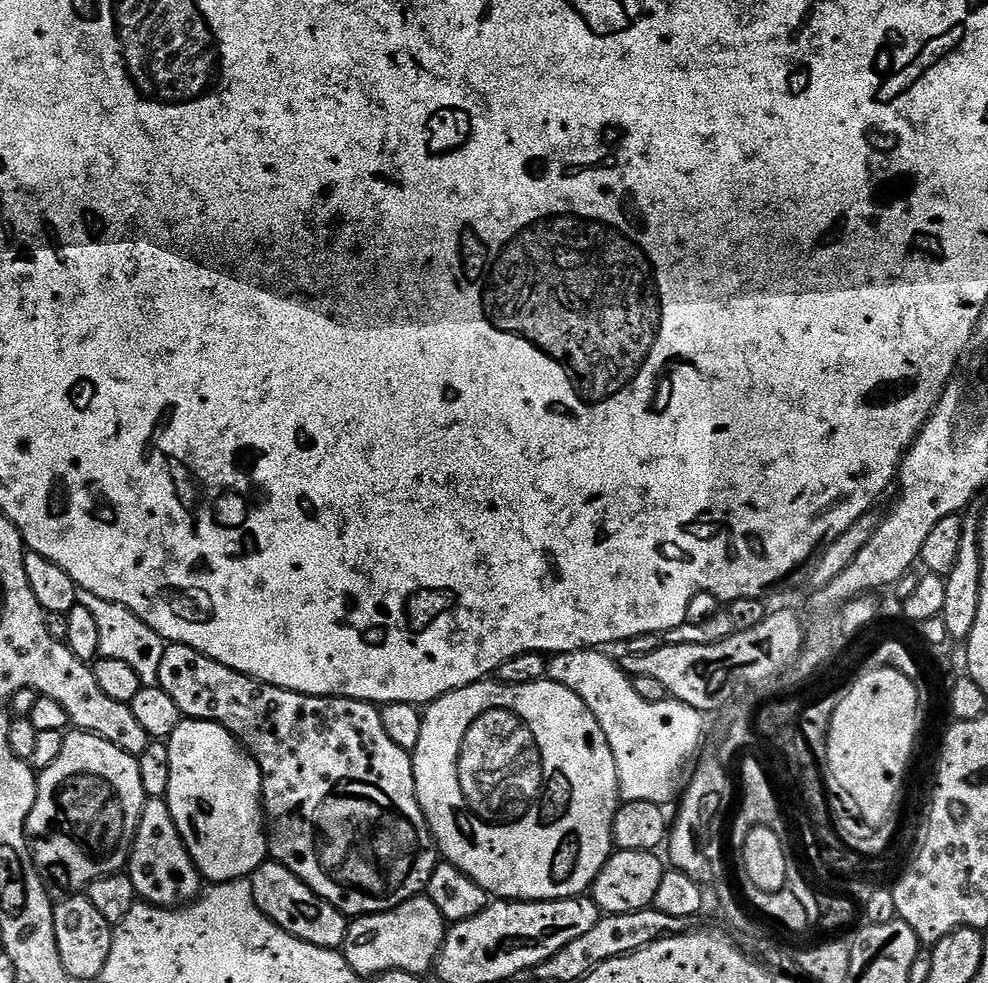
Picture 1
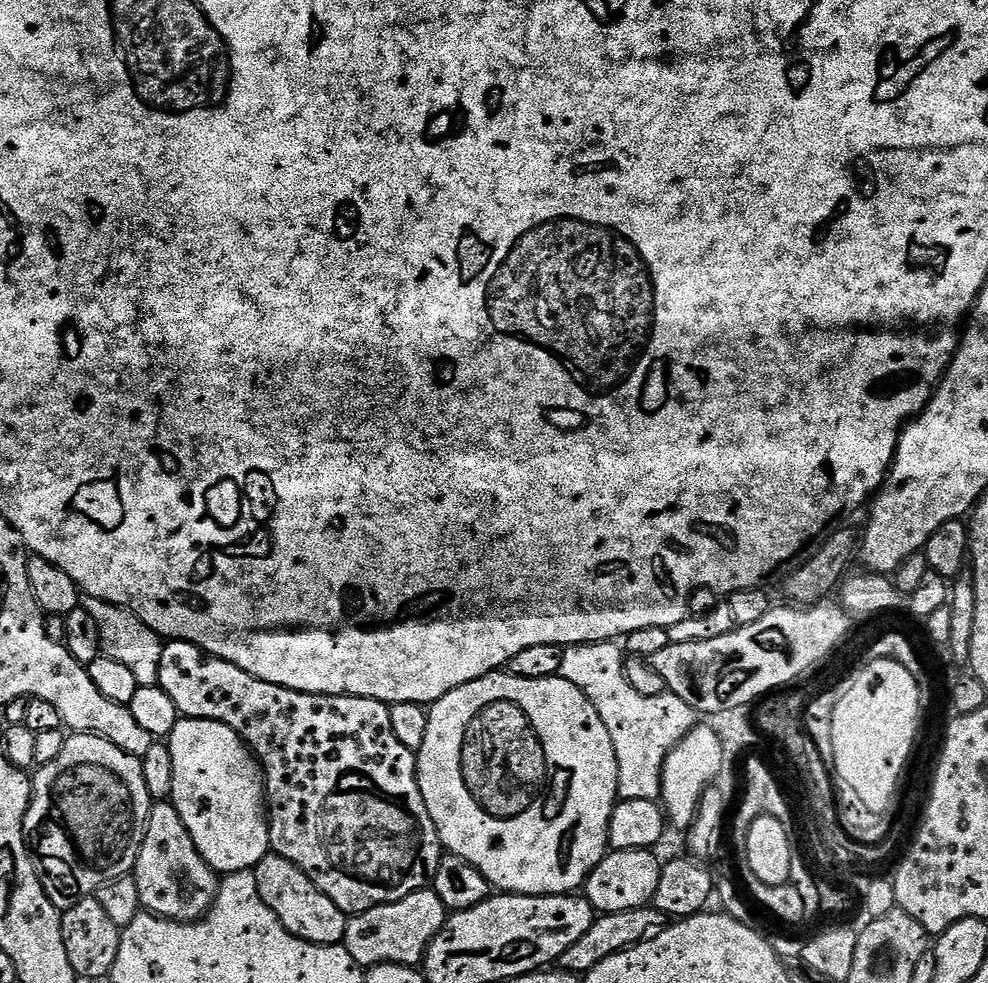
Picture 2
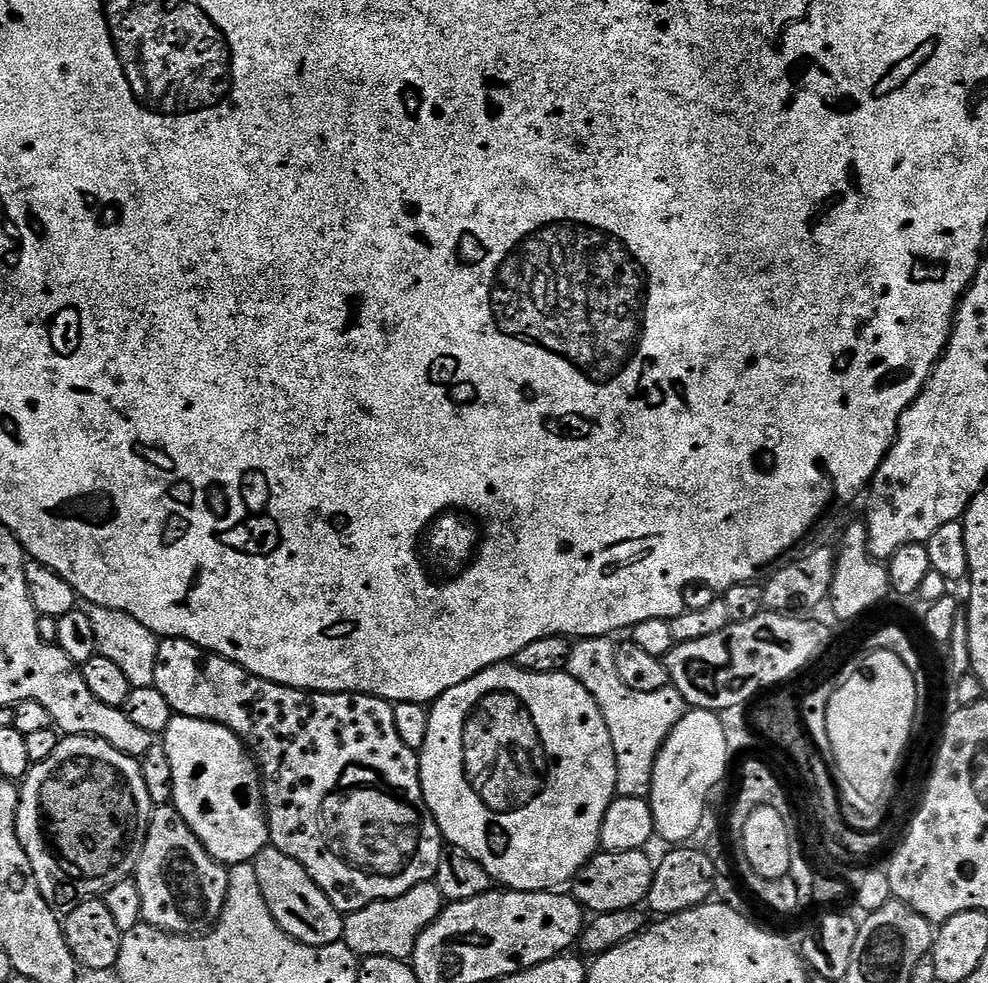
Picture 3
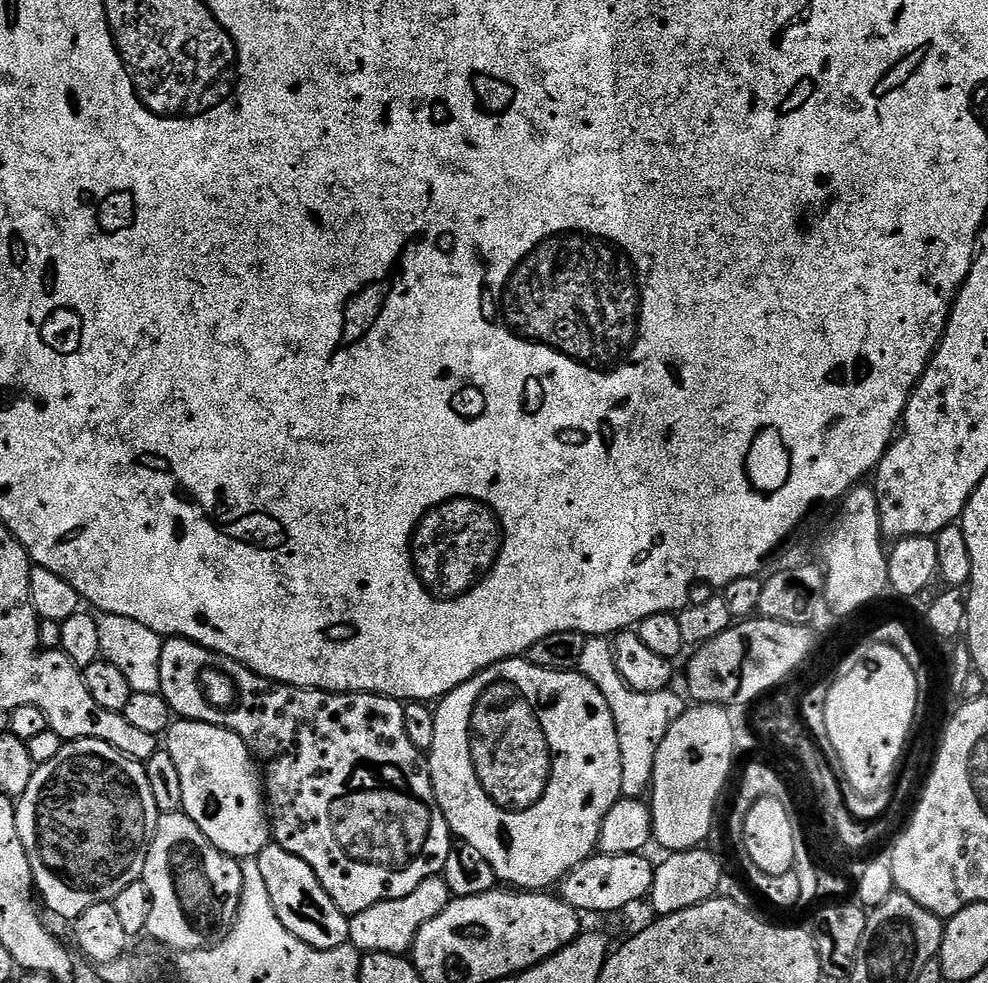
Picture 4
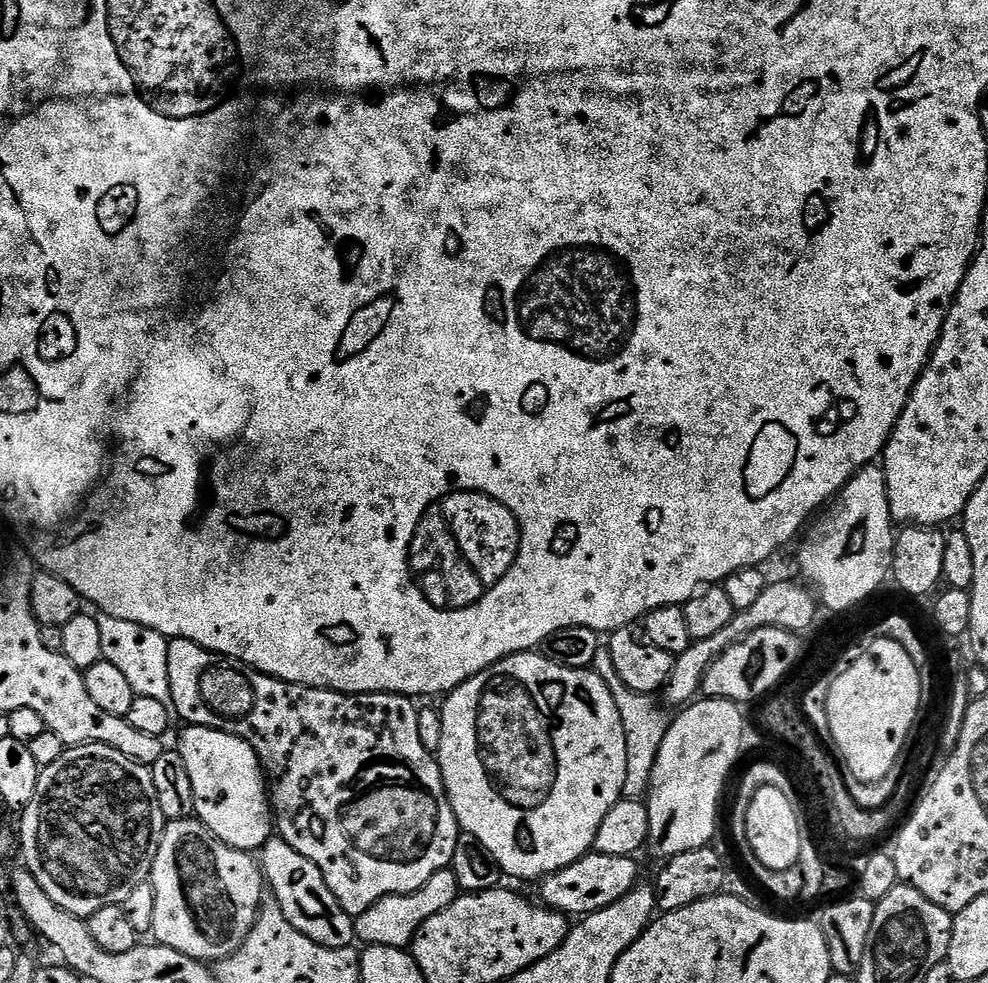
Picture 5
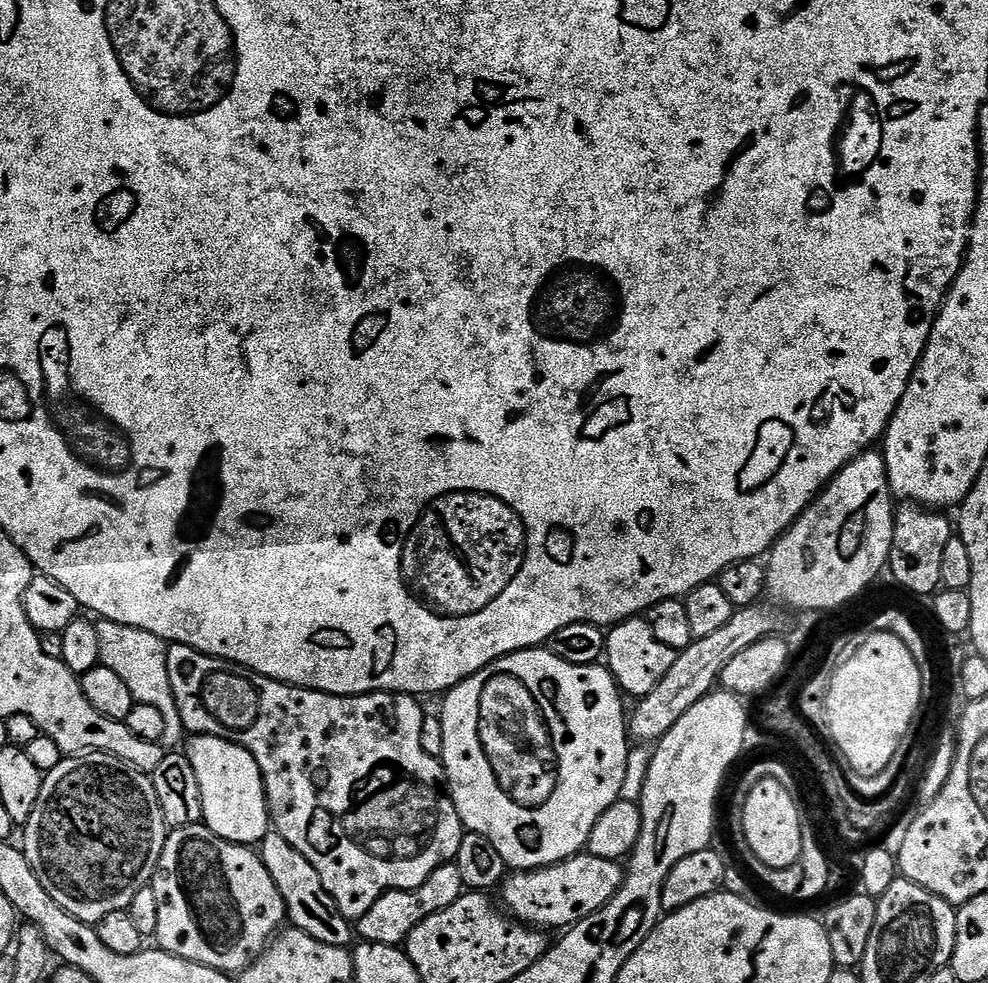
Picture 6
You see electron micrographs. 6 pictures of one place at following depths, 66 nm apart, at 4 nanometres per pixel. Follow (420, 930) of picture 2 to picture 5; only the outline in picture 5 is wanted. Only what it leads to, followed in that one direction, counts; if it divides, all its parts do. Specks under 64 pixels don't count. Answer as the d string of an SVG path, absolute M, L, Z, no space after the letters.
M451 867L443 868L441 872L434 873L418 890L401 896L382 898L378 902L374 902L374 906L370 906L370 910L355 917L356 940L360 942L365 940L363 943L368 946L377 944L378 946L407 949L416 939L416 931L434 914L449 908L459 895L461 895L461 891L458 886L458 878L454 878Z

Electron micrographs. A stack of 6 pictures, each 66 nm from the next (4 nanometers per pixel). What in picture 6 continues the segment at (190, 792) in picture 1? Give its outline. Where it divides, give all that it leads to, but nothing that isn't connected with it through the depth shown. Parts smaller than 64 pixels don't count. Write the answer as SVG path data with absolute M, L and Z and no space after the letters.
M193 735L187 744L186 754L202 790L203 823L218 838L231 844L259 845L269 835L270 817L268 800L264 797L264 775L258 762L243 746L221 736Z

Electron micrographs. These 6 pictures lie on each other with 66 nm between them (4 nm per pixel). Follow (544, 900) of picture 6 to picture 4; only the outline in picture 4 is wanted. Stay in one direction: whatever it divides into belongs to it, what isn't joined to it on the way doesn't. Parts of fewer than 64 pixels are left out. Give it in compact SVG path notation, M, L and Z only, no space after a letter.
M593 854L583 860L578 867L569 872L558 885L559 895L568 905L581 914L587 912L620 912L631 904L643 901L654 882L656 869L653 861L647 860L647 855L622 854L621 856L606 856Z

